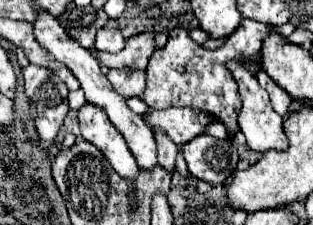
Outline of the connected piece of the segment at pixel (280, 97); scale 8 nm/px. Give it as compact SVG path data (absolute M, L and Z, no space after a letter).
M260 71L256 77L258 77L258 83L268 91L274 111L276 111L276 113L280 113L280 115L286 115L286 111L288 111L288 105L290 105L292 97L290 97L288 93L284 93L284 89L282 89L282 87L278 87L276 83L272 83L272 79L268 79L268 73Z

